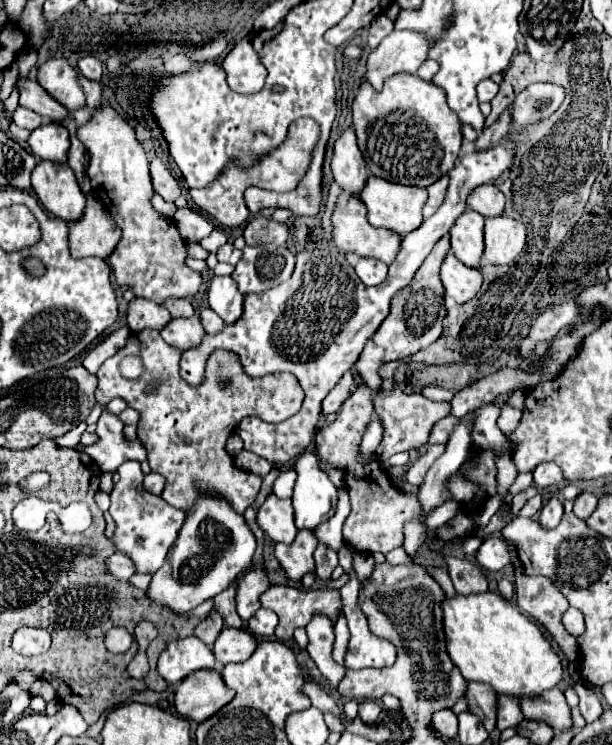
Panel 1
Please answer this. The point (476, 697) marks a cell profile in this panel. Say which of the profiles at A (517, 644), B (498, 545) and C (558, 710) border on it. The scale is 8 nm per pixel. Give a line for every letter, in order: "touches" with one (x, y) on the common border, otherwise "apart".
A: touches (484, 683)
B: apart
C: apart

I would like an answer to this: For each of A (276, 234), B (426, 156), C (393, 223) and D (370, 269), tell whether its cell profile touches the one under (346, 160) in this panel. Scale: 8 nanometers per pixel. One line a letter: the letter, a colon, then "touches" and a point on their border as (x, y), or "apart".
A: apart
B: touches (360, 151)
C: touches (364, 185)
D: apart

